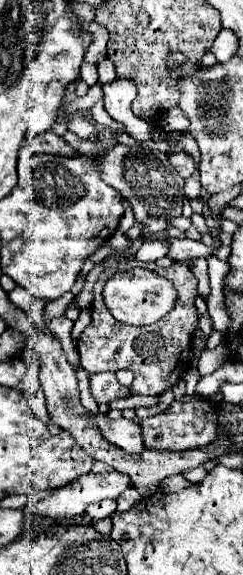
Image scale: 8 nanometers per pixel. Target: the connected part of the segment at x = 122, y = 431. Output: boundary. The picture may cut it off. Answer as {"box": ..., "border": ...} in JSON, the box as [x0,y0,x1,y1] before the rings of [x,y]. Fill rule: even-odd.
{"box":[95,415,147,453],"border":[[[95,415],[95,425],[103,431],[103,437],[113,443],[119,445],[123,451],[127,453],[143,453],[147,447],[143,445],[143,435],[141,429],[135,421],[129,421],[125,417],[121,417],[119,421],[111,421],[107,415]]]}

